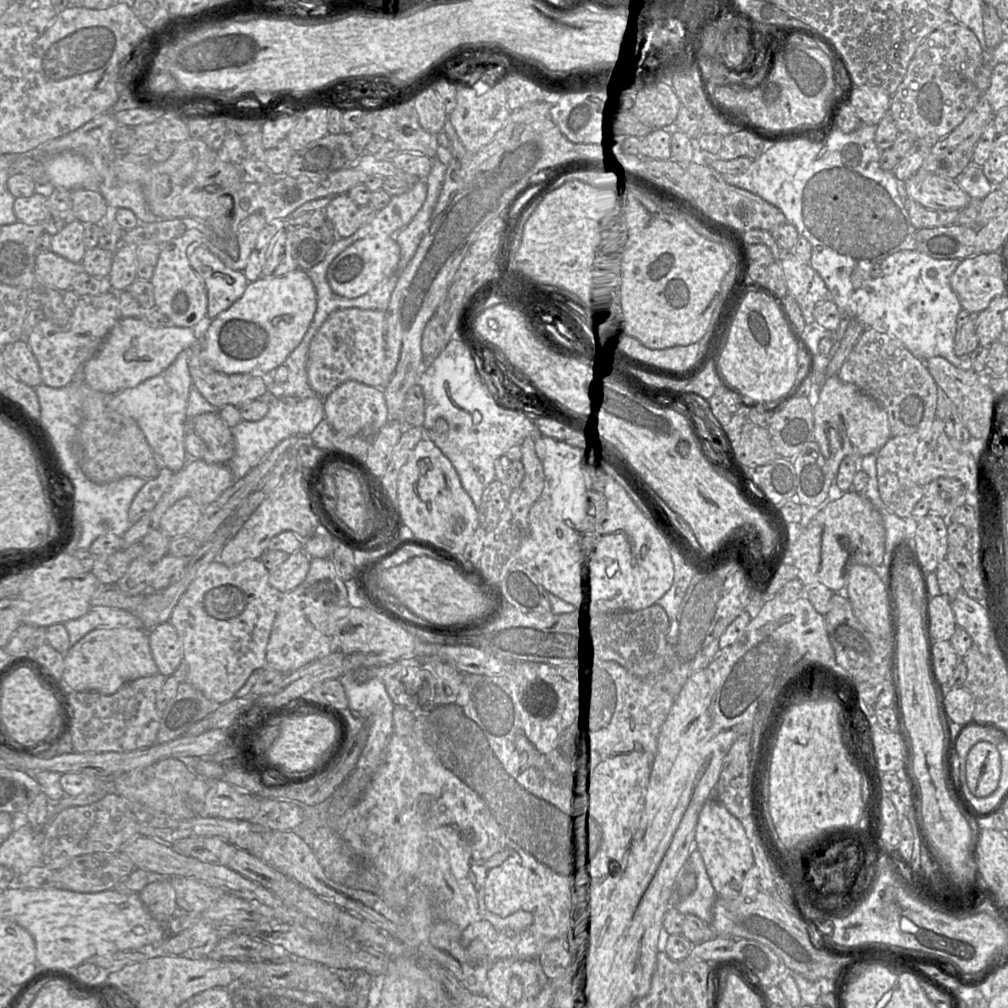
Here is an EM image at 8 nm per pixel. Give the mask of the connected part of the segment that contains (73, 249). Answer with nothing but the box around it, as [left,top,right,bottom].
[50,218,87,264]

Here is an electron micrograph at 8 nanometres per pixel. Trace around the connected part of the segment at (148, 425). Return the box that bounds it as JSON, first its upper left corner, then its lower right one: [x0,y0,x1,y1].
[108,348,193,473]

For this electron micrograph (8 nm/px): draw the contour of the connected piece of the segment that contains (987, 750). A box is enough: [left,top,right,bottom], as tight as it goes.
[964,742,1001,798]

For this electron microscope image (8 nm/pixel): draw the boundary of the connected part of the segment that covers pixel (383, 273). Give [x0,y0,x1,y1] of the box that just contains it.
[327,234,400,298]

